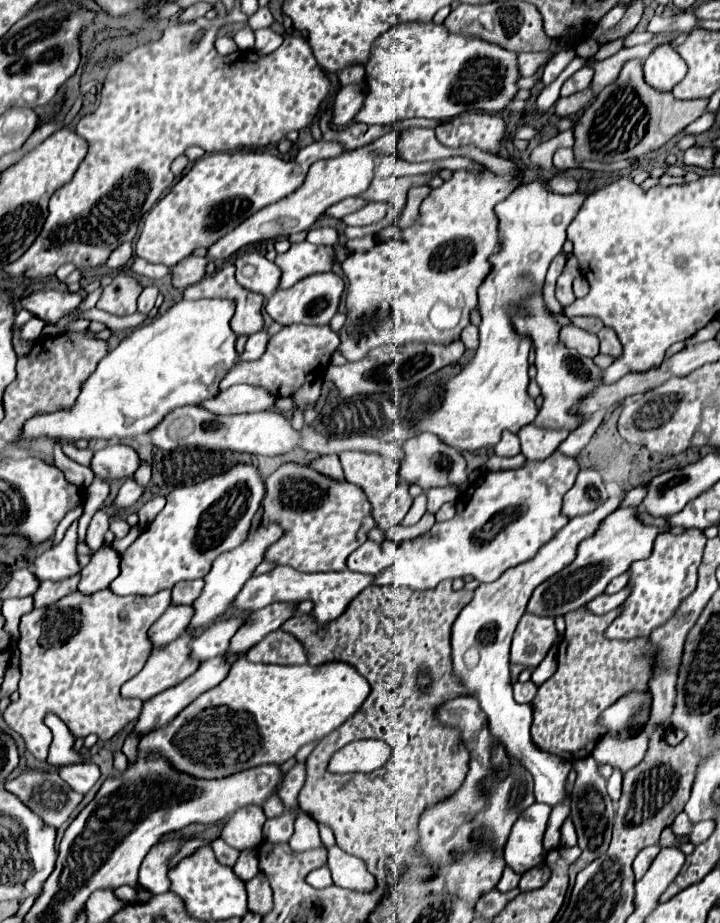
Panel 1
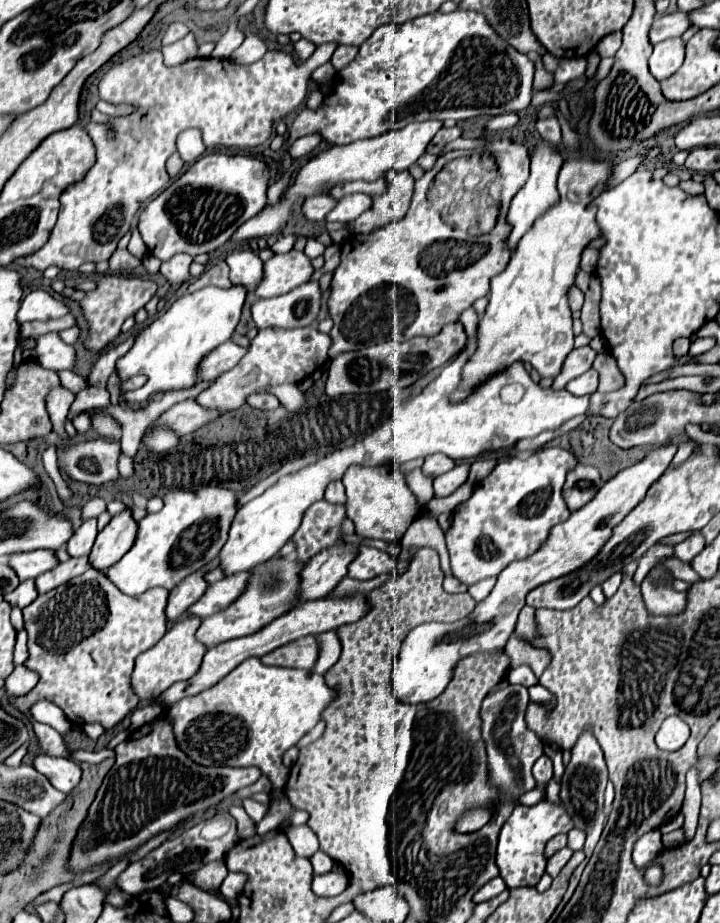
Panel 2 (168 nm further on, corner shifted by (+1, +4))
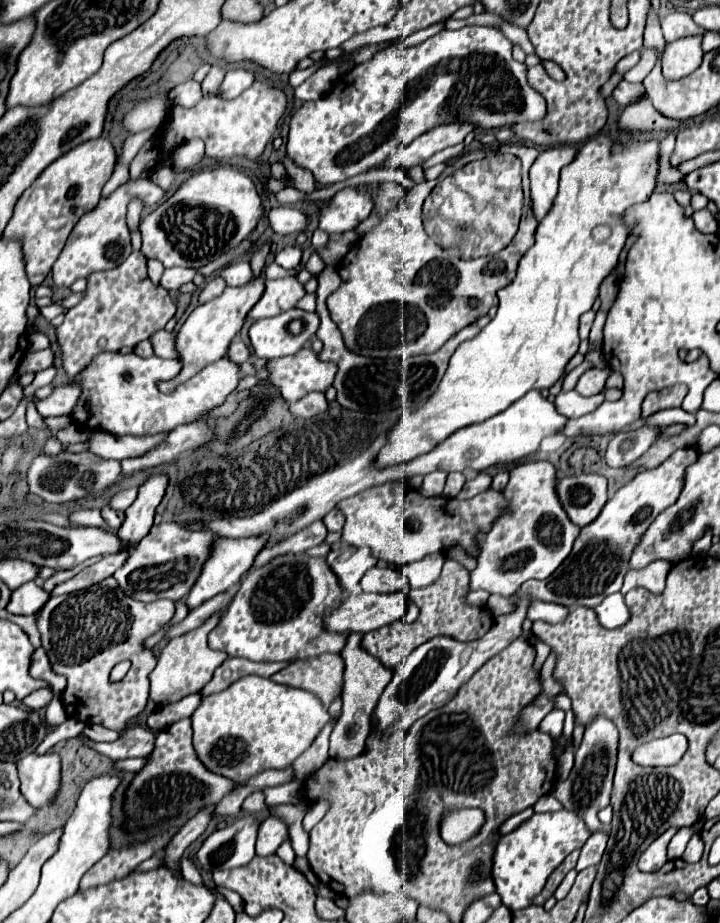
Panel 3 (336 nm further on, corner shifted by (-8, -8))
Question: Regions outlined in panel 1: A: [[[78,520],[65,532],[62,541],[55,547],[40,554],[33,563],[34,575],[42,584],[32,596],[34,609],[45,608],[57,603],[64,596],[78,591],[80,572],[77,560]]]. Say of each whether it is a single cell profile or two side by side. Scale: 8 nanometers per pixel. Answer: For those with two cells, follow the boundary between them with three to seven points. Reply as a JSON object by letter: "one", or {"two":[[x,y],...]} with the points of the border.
{"A":{"two":[[79,574],[76,573],[57,581],[49,579],[42,581]]}}

